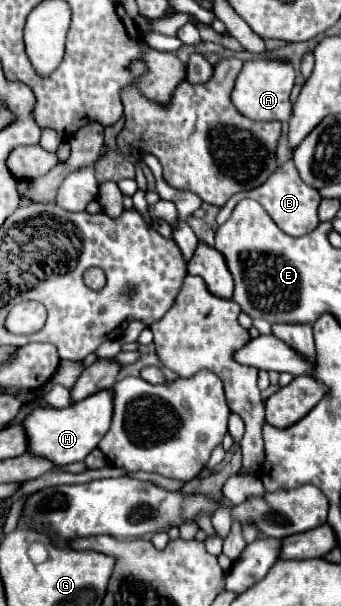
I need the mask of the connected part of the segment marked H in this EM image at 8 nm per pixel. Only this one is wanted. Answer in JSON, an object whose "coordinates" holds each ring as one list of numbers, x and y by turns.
{"coordinates":[[113,389,97,391,95,395,89,395,85,401,77,401,65,409,35,407,33,413,23,421,29,435,29,451,37,451,37,455,49,455,55,467,83,461,109,431,111,417,113,417]]}

